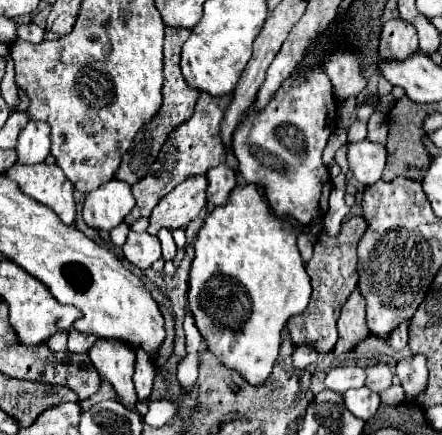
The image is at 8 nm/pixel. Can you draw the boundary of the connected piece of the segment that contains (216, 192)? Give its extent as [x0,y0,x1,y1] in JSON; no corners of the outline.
[207,166,237,206]

